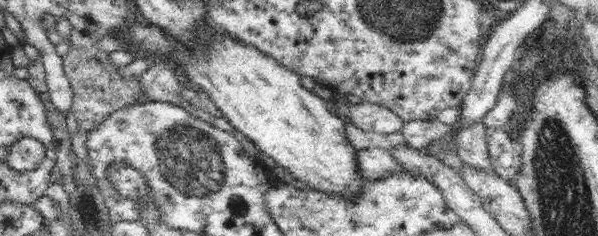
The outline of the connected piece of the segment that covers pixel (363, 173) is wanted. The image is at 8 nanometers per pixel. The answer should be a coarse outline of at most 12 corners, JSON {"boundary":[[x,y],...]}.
{"boundary":[[385,145],[355,153],[361,180],[385,177],[399,165]]}

